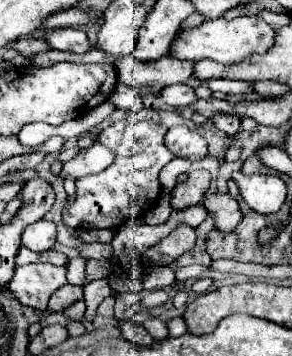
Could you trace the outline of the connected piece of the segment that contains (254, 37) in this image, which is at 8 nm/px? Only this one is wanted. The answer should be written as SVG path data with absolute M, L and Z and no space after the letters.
M224 17L214 19L214 21L204 21L200 27L186 29L178 35L178 39L172 43L172 55L178 59L188 59L188 61L200 61L200 59L212 59L222 65L234 65L248 61L252 55L262 55L270 51L274 45L274 29L262 21L260 17L238 17L232 21L226 21Z

